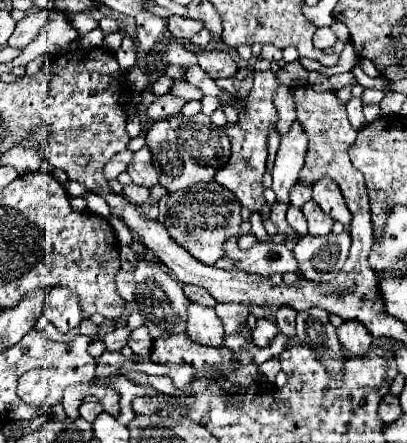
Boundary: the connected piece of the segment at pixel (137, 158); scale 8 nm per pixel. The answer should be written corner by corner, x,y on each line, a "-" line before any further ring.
147,145
133,155
133,161
131,161
131,165
127,167
127,173
131,175
131,179
133,179
135,185
153,187
153,185
159,183
159,181
157,181
157,179
159,179
159,173
157,173
157,169
153,167
151,149
147,149

